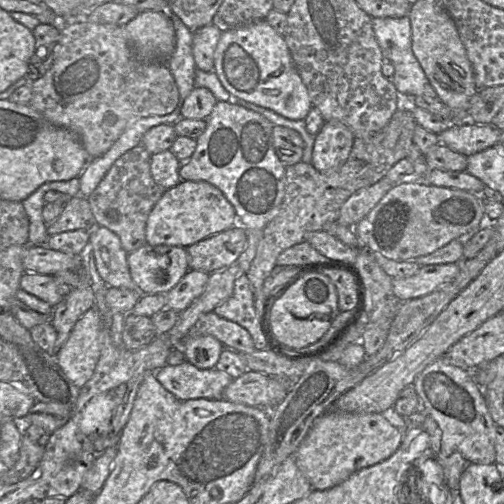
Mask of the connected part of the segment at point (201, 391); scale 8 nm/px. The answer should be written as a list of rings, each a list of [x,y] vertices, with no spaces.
[[[188,361],[176,366],[166,364],[156,372],[156,378],[180,400],[223,399],[225,388],[234,379],[226,372],[199,369]]]

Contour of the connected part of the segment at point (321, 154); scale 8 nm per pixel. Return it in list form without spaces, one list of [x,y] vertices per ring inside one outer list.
[[[338,120],[325,121],[315,136],[312,165],[319,171],[337,169],[348,159],[353,132]]]

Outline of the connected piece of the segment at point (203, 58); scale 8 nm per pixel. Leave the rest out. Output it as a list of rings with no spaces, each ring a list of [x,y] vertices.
[[[212,23],[193,33],[192,48],[197,69],[214,71],[215,50],[221,35],[222,31]]]

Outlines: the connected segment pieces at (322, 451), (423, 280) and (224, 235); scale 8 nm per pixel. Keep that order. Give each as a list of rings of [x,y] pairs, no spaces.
[[[330,409],[318,417],[293,457],[313,490],[328,490],[363,468],[391,457],[401,446],[402,432],[390,421],[388,413],[348,413]]]
[[[459,263],[421,266],[410,277],[393,278],[393,293],[400,301],[419,298],[453,280],[458,272]]]
[[[239,223],[186,248],[191,270],[208,274],[235,263],[247,245],[245,228]]]

